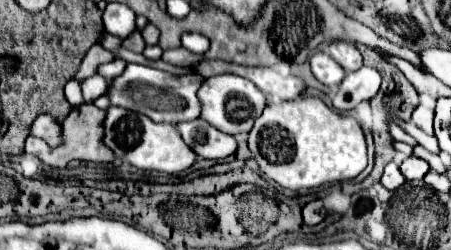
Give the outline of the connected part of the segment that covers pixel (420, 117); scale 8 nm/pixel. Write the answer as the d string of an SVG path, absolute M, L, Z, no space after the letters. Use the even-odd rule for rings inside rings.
M420 104L414 112L412 112L412 122L422 128L426 134L432 134L432 118L434 118L434 106L426 106Z

